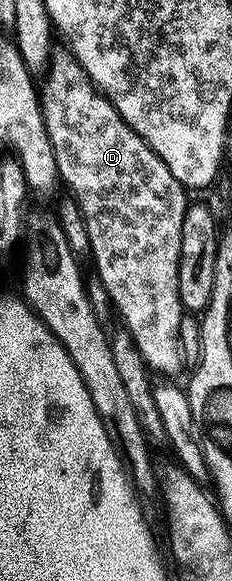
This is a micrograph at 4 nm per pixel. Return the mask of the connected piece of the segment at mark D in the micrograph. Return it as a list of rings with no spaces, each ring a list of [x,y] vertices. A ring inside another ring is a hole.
[[[58,49],[52,53],[49,69],[43,82],[45,82],[44,87],[41,86],[40,89],[42,118],[46,124],[48,139],[52,143],[52,151],[56,155],[56,167],[61,184],[70,188],[70,193],[74,196],[79,211],[82,212],[82,221],[86,224],[86,237],[90,240],[90,253],[94,256],[95,267],[98,268],[96,277],[107,289],[117,316],[119,318],[122,316],[121,324],[131,333],[131,337],[147,366],[155,374],[157,374],[156,372],[163,373],[166,376],[163,378],[174,379],[176,378],[174,376],[184,369],[181,339],[179,338],[184,310],[180,303],[180,291],[178,290],[178,264],[180,263],[180,230],[184,228],[184,211],[188,204],[187,190],[178,182],[176,175],[172,175],[172,171],[168,171],[164,159],[160,159],[160,155],[156,155],[156,151],[152,151],[152,147],[148,147],[148,143],[144,143],[144,139],[140,135],[136,135],[136,131],[132,131],[132,127],[128,127],[128,123],[124,123],[120,111],[116,111],[114,104],[103,93],[97,91],[95,85],[91,83],[90,76],[80,67],[69,50]]]

